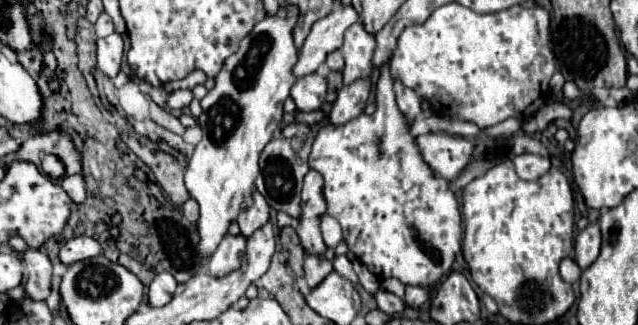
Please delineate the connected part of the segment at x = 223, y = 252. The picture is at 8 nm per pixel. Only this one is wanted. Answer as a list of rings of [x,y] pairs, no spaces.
[[[226,234],[224,240],[220,242],[218,250],[212,254],[212,258],[208,262],[208,274],[222,278],[222,276],[234,272],[234,268],[240,268],[244,254],[246,254],[246,238]]]

